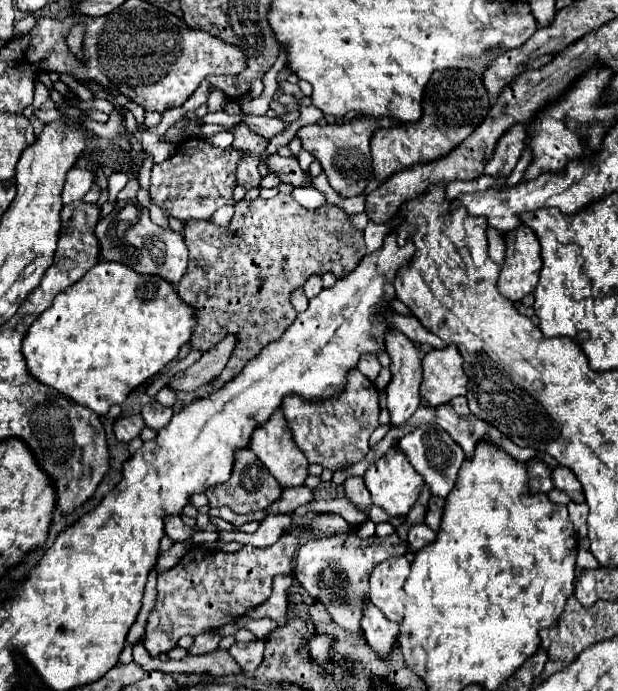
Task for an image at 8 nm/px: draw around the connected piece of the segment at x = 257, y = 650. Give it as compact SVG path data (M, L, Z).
M263 640L257 642L235 642L229 648L229 654L235 658L235 662L241 666L245 672L255 672L257 666L263 662Z

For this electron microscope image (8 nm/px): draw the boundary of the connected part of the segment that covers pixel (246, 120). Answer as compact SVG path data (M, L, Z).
M243 114L243 124L249 126L251 132L263 136L263 138L273 138L281 130L285 130L285 124L279 118L267 118L267 116L249 116Z

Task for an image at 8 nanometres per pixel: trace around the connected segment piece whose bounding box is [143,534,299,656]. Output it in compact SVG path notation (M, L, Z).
M283 534L273 546L243 546L233 554L191 546L175 568L161 572L157 578L157 602L147 618L143 636L149 654L157 656L169 652L177 646L181 636L197 636L205 630L221 628L263 604L271 594L273 578L277 574L289 576L293 572L291 562L297 546L299 538L293 534Z

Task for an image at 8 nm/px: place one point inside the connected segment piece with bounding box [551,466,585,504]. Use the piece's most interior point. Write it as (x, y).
(563, 478)

